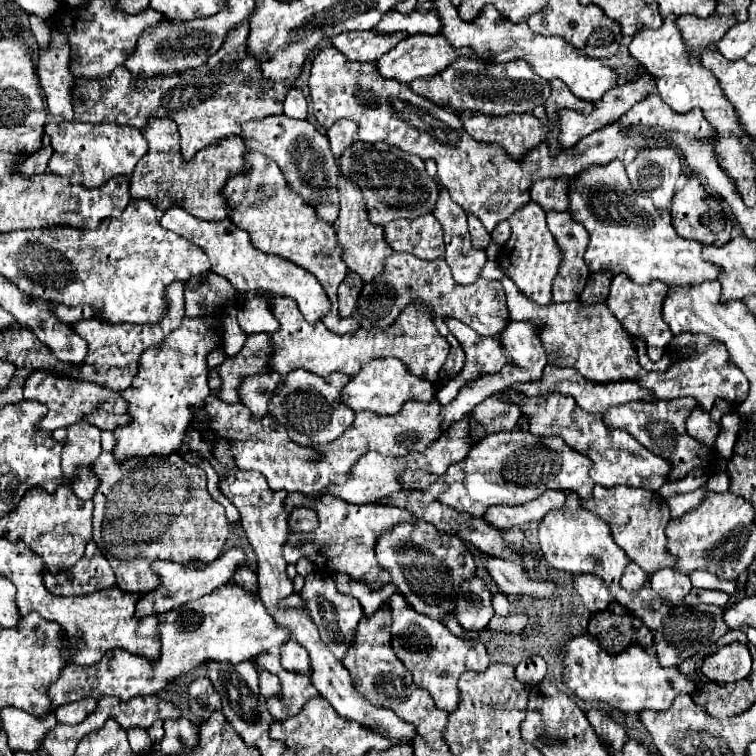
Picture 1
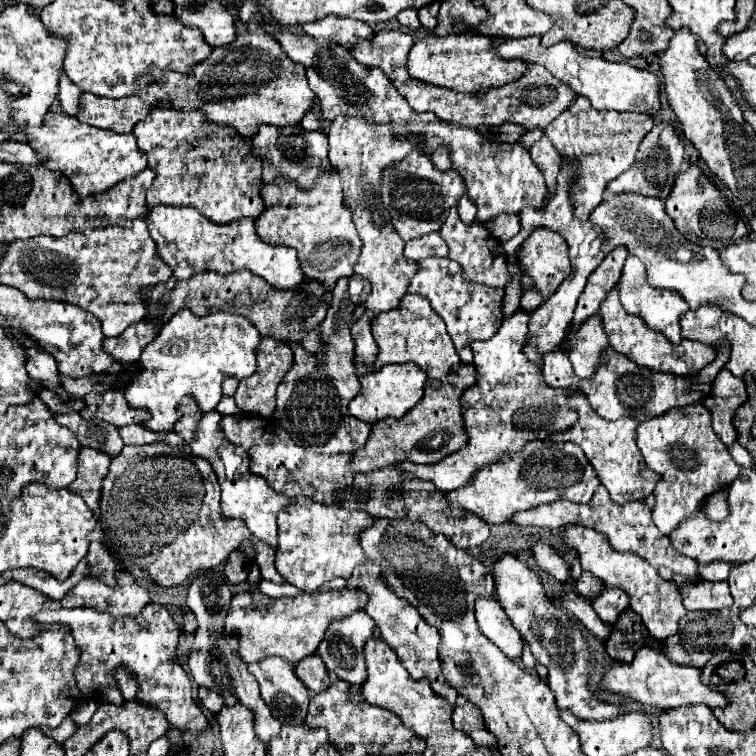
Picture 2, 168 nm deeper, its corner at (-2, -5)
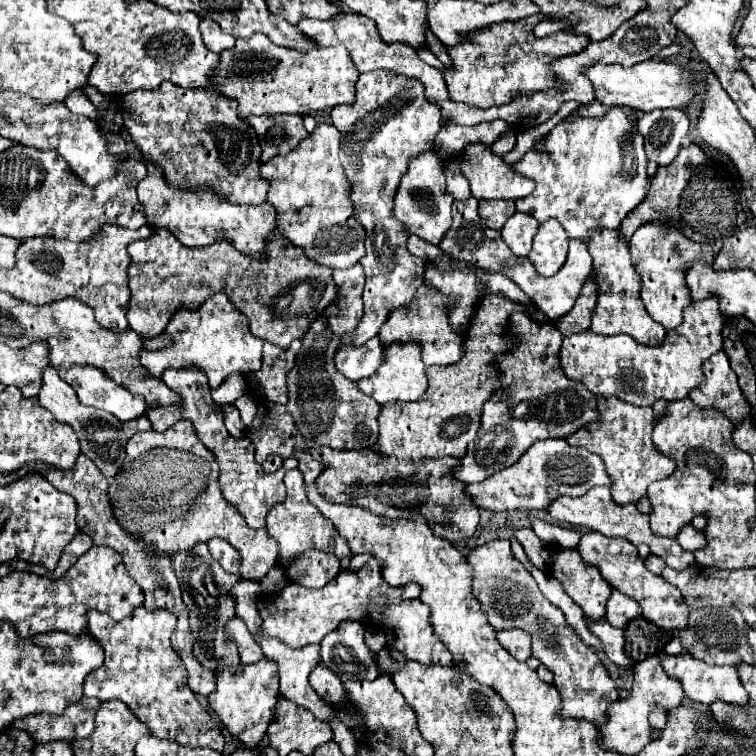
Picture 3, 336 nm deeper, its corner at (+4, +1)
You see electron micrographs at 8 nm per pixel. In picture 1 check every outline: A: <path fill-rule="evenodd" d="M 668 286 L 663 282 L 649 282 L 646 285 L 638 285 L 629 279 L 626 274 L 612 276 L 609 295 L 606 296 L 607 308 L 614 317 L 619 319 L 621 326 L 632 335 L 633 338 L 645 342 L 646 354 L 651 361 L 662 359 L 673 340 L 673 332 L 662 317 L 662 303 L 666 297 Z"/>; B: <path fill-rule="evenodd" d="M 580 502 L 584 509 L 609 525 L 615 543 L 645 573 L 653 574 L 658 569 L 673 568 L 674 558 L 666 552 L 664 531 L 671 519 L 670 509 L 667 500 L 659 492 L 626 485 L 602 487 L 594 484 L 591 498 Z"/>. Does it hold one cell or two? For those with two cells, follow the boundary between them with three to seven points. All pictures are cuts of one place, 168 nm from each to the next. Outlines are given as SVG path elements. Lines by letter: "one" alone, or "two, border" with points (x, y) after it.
A: one
B: one

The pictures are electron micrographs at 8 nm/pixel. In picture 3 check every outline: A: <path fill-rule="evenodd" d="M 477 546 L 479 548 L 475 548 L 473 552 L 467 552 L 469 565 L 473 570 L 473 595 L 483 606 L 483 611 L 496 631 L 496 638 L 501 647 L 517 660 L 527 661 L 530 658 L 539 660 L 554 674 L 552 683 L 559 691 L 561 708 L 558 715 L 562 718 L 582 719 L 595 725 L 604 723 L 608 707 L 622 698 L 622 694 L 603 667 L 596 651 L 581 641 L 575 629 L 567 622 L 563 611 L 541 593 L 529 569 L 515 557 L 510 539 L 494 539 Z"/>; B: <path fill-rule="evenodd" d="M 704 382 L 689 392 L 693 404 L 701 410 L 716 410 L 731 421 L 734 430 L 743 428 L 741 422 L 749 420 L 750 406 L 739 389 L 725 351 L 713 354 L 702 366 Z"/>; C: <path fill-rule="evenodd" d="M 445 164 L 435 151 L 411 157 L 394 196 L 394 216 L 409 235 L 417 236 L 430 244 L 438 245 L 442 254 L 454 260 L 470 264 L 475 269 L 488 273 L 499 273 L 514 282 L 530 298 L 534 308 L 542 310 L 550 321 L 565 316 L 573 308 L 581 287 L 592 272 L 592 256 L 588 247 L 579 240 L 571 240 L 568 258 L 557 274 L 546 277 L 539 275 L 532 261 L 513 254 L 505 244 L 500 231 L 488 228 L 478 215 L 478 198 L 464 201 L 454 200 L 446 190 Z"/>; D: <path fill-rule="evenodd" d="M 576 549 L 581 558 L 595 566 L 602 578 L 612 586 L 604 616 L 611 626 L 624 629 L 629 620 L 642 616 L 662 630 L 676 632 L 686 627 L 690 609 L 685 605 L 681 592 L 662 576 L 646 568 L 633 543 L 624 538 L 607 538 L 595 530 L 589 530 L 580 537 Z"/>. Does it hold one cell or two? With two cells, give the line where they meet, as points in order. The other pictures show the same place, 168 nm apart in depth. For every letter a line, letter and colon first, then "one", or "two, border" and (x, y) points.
A: two, border (496, 631), (505, 628), (523, 629), (530, 638), (532, 657)
B: one
C: two, border (454, 200), (451, 204), (451, 223), (438, 245)
D: two, border (612, 589), (616, 588), (631, 597), (638, 604), (641, 615)

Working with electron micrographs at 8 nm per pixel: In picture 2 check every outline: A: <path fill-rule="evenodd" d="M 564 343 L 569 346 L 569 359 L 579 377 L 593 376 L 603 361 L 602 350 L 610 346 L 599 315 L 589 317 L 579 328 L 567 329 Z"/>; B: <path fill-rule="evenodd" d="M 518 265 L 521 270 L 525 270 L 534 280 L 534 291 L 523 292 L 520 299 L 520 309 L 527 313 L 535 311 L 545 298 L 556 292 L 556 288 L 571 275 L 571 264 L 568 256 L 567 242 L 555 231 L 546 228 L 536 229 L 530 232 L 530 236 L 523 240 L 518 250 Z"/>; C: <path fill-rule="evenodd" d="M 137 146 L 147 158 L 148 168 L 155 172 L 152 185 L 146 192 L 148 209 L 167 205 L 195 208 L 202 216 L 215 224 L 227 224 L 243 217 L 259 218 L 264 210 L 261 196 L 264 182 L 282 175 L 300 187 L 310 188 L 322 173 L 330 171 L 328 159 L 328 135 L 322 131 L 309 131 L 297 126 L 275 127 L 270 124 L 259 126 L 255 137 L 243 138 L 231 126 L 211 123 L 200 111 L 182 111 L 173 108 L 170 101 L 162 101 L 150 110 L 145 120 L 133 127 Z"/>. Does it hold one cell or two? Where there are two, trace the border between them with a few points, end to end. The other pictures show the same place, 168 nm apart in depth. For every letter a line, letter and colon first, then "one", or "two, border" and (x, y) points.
A: one
B: one
C: two, border (253, 137), (253, 150), (261, 161), (261, 178), (264, 181)

